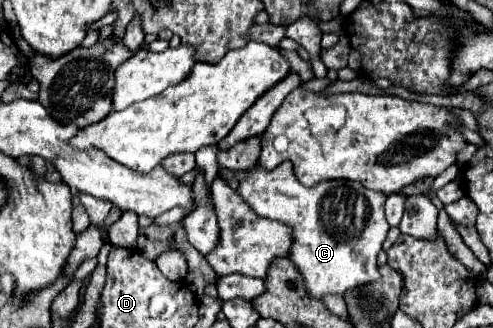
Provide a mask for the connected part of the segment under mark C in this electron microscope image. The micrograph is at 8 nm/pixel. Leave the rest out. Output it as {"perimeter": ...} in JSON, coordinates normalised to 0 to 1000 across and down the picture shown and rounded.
{"perimeter":[[[576,491],[560,515],[515,503],[495,527],[499,540],[479,576],[495,619],[527,662],[564,668],[592,692],[584,790],[613,838],[629,912],[653,912],[657,899],[698,905],[710,881],[771,851],[763,784],[791,698],[779,662],[779,588],[751,582],[722,552],[686,546],[621,570],[596,534],[588,491]]]}

